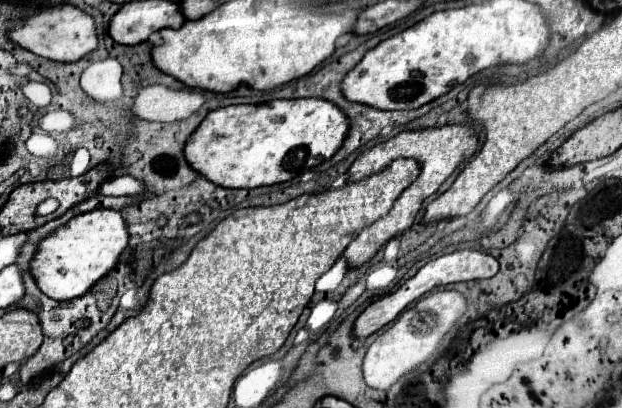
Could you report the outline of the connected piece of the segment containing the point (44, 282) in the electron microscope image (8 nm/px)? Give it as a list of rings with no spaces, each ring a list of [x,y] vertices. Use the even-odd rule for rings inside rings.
[[[95,209],[73,217],[67,225],[43,239],[31,263],[31,273],[47,297],[55,301],[73,301],[75,297],[83,297],[95,281],[115,269],[115,263],[119,263],[119,255],[125,251],[127,243],[129,233],[125,217],[113,209]]]

